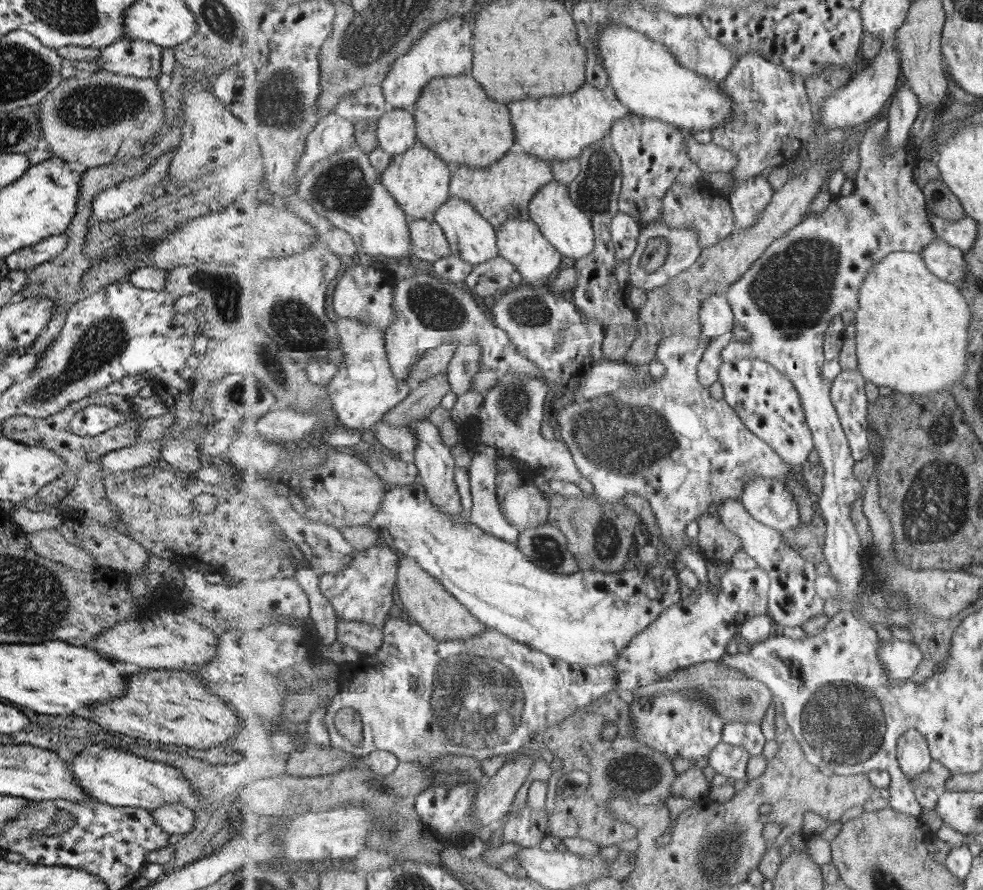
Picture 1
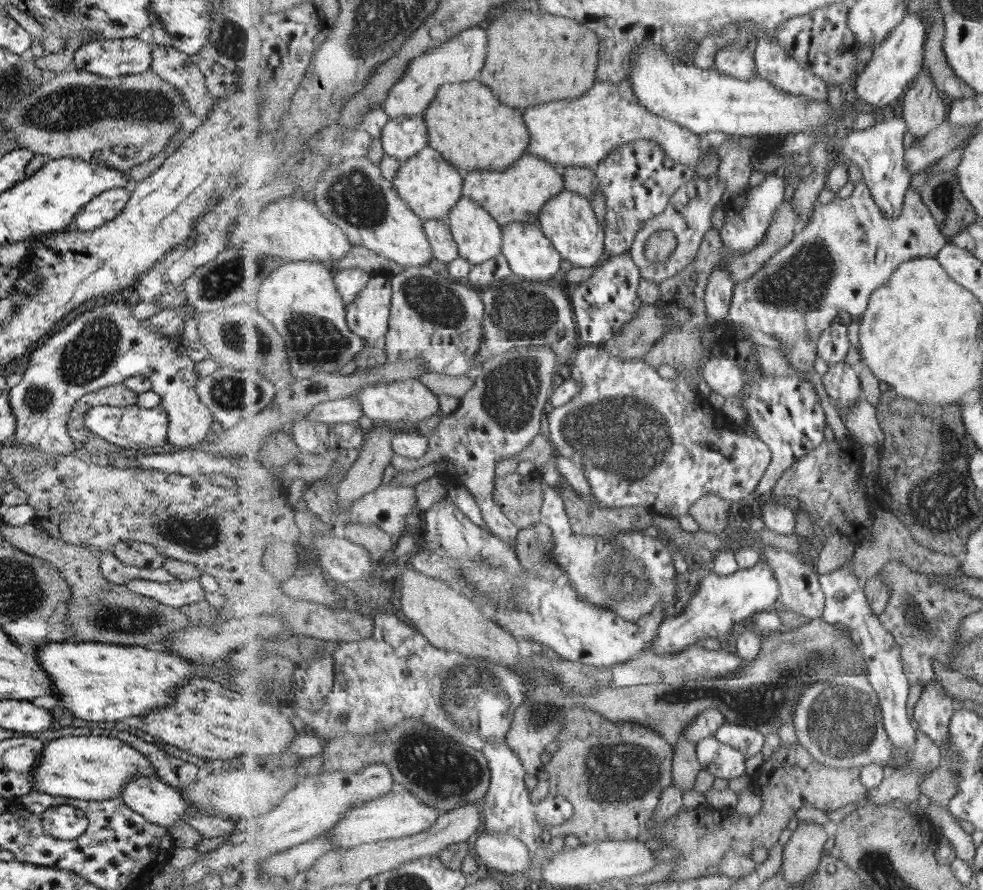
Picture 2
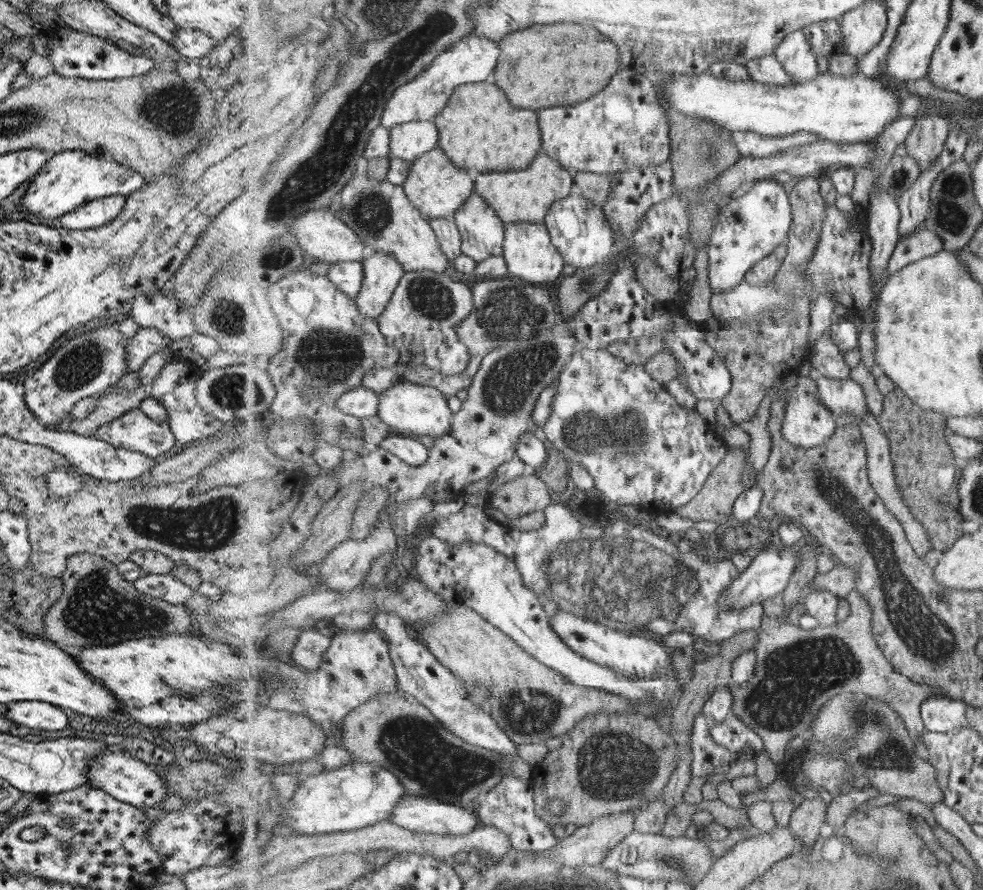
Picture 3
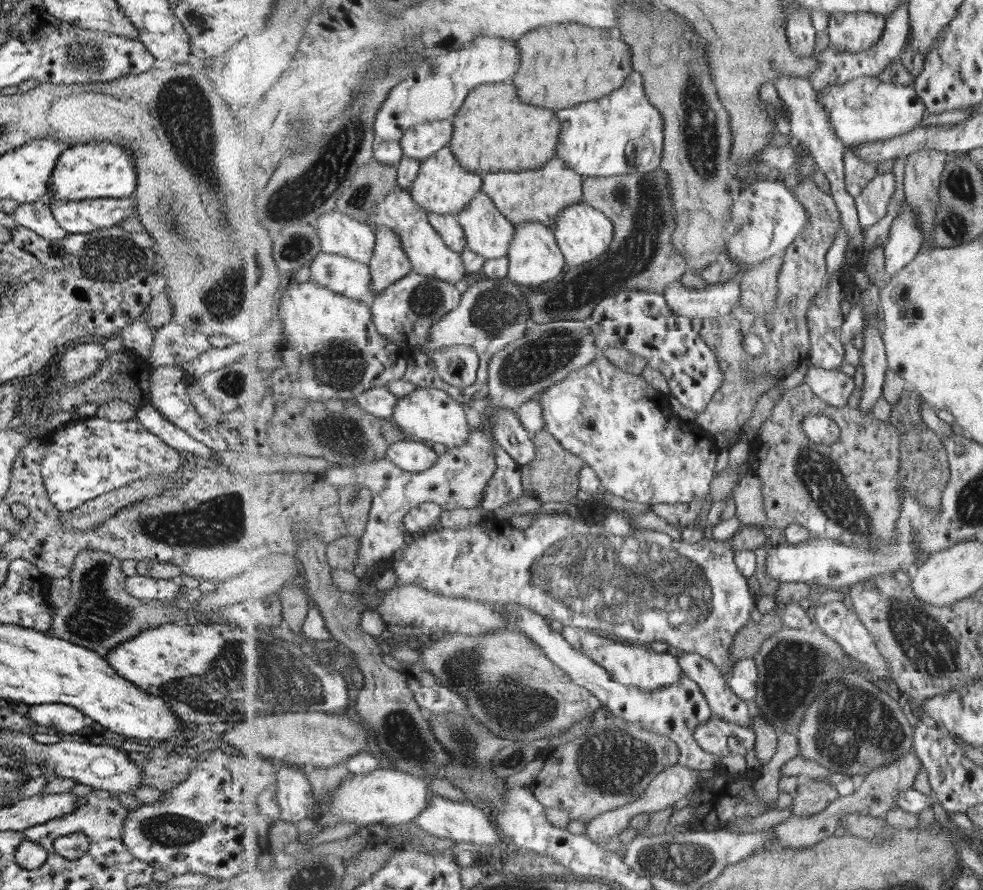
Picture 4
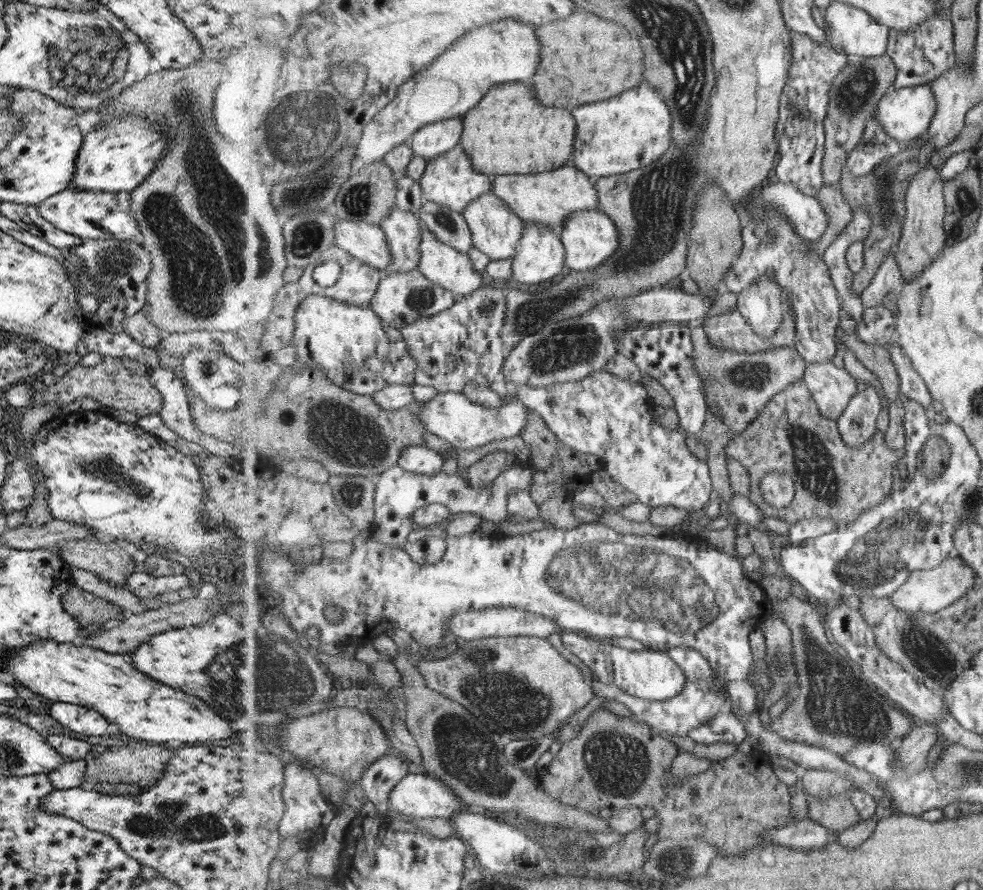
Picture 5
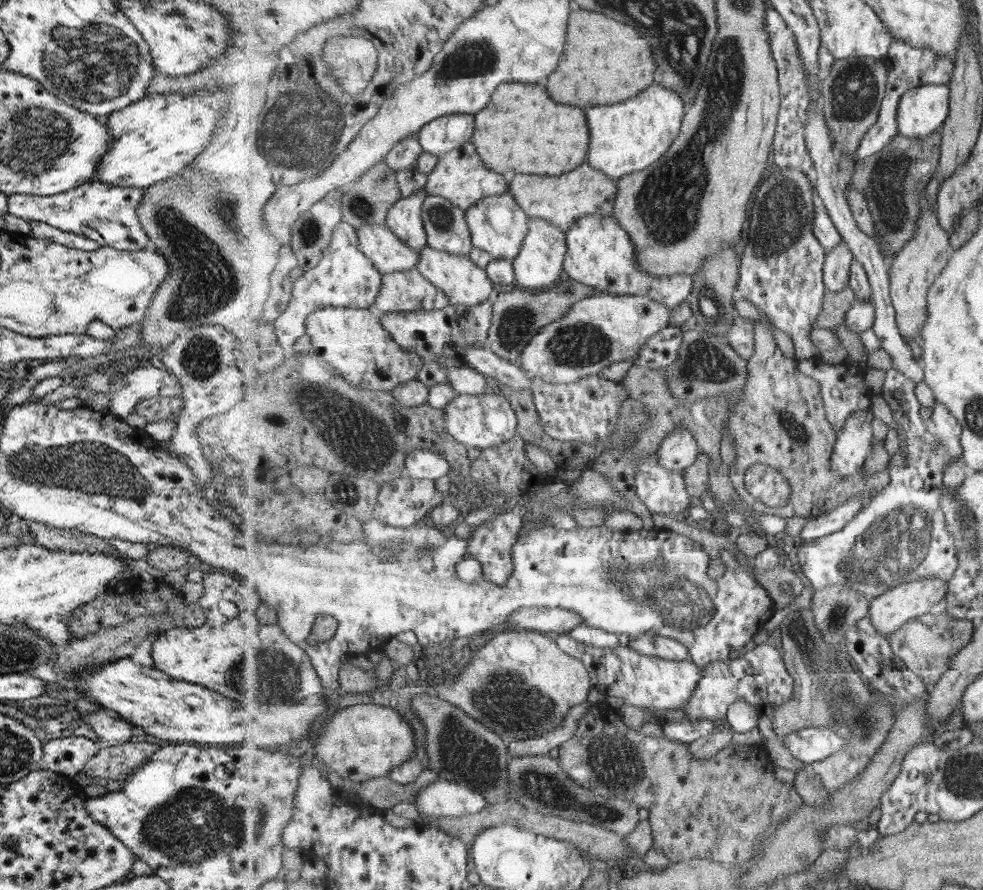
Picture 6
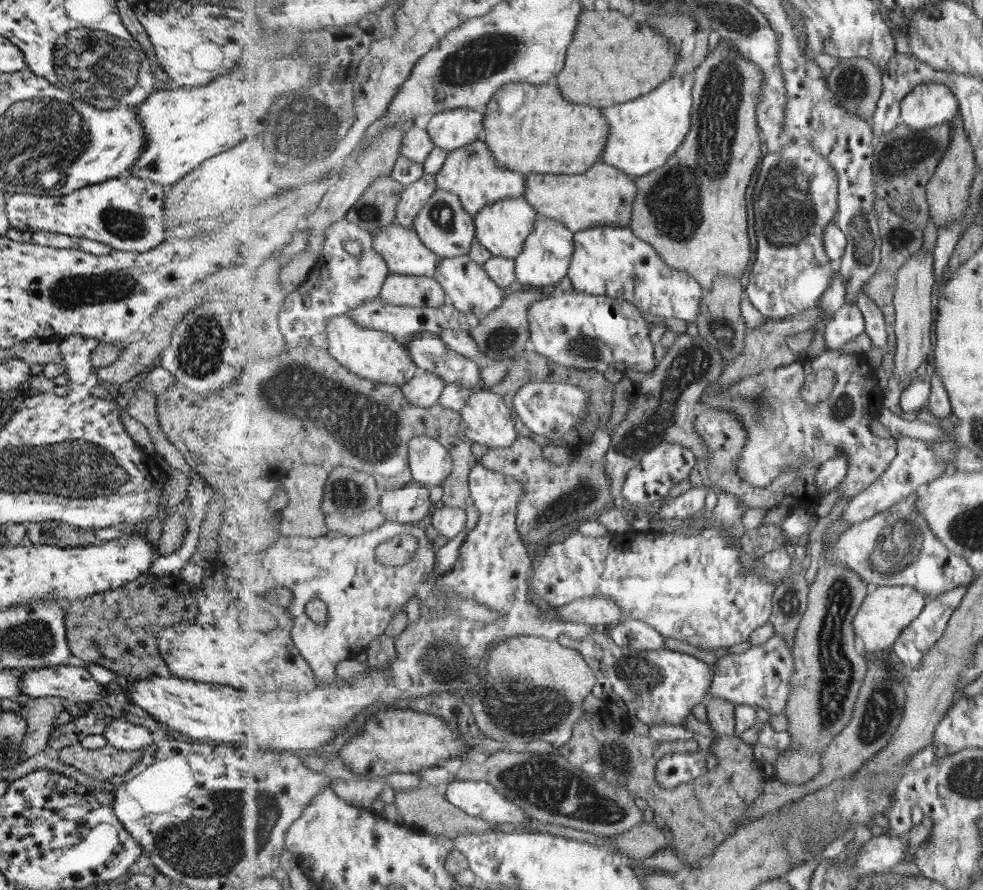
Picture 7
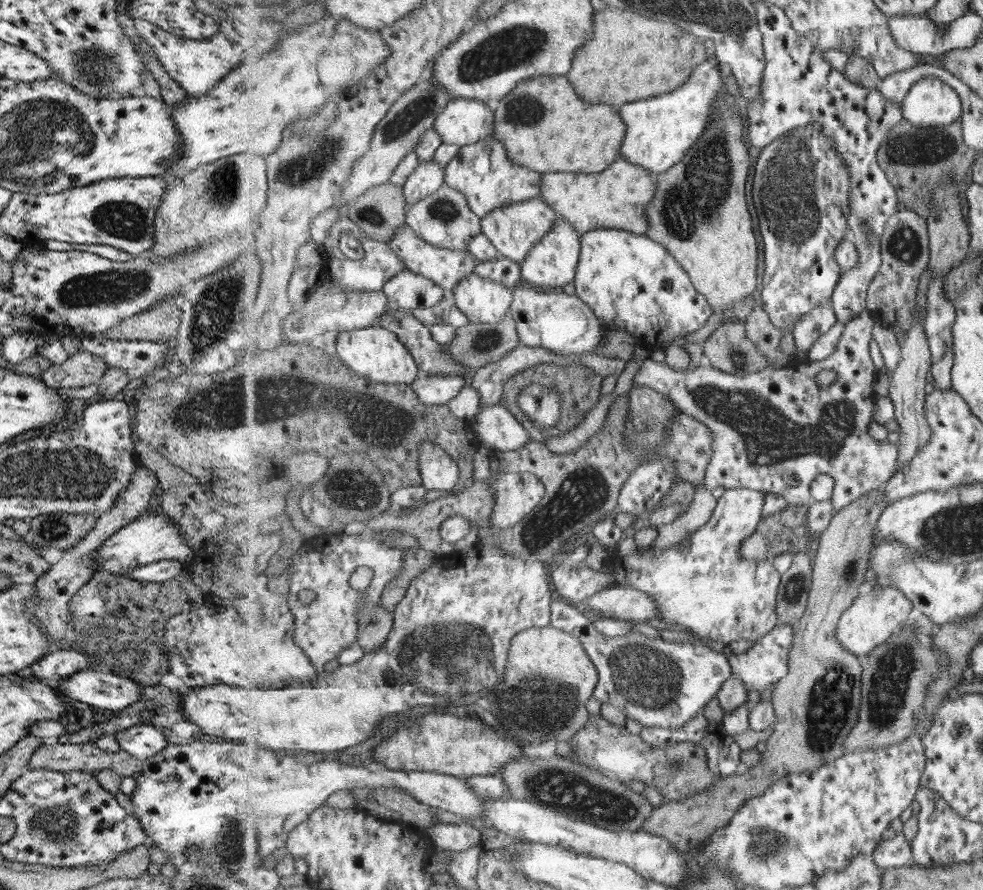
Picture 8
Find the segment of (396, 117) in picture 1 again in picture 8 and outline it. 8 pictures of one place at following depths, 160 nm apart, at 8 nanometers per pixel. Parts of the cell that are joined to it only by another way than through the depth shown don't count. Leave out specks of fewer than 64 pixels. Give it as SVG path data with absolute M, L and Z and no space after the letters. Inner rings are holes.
M452 99L437 118L434 130L443 137L443 143L473 145L494 136L496 112L485 101Z

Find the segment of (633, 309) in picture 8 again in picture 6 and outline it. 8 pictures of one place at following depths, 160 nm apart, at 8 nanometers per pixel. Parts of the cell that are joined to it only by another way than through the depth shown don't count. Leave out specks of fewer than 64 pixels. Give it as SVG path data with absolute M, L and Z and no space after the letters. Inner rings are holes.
M587 215L585 218L577 220L568 230L568 256L565 259L564 267L570 279L587 286L596 288L596 292L613 291L615 295L637 295L649 297L659 301L664 305L676 308L683 302L688 301L694 287L694 276L690 274L673 274L673 276L651 276L648 272L641 271L640 264L636 260L637 248L633 245L633 240L629 237L624 227L620 225L614 216L603 217L597 215Z

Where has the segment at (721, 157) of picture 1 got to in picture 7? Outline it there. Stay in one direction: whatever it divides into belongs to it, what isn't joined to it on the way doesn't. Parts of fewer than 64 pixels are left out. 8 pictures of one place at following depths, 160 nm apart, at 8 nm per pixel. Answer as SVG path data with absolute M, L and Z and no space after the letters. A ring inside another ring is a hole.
M675 76L657 87L657 92L641 96L633 102L611 106L605 112L609 116L612 135L609 136L602 162L625 172L631 178L649 175L663 168L684 144L693 124L693 84L696 78Z

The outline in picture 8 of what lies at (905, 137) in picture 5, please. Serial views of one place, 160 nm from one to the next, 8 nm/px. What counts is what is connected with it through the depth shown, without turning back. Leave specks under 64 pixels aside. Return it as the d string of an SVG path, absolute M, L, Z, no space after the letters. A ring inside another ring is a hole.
M926 76L902 102L904 118L919 127L945 127L964 115L960 93L943 79Z

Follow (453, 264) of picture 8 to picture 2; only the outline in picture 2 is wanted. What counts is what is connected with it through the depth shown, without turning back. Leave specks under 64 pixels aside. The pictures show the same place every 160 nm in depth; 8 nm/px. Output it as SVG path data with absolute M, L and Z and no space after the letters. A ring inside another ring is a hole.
M281 198L266 208L261 218L238 218L230 221L228 246L235 249L259 250L265 257L281 256L291 261L319 261L332 263L345 258L353 242L332 220L321 212L312 199Z

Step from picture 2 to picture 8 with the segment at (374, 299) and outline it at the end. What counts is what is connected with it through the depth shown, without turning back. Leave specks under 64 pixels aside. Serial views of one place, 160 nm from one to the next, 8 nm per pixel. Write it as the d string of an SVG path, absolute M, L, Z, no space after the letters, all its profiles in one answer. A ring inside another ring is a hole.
M435 160L420 163L403 186L407 206L417 204L443 187L446 184L445 174L446 167L435 163Z

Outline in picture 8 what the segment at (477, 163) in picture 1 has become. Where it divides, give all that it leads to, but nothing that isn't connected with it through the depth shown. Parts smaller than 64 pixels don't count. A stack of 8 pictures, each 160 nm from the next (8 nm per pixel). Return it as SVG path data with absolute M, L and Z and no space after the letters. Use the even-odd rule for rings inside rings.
M541 76L521 81L506 98L500 101L496 110L496 131L494 137L505 145L513 162L543 174L573 172L595 174L604 172L621 159L625 136L629 128L621 118L620 108L607 104L587 104L573 90L565 76Z

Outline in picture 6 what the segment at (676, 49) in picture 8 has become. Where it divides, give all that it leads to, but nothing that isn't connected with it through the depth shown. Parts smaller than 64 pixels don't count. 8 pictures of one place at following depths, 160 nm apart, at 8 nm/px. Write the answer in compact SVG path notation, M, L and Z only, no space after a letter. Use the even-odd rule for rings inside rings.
M574 7L569 15L568 26L569 40L565 56L561 57L561 68L549 78L549 90L557 102L579 108L620 104L655 84L658 66L653 60L653 50L649 48L649 42L635 32L636 28L601 12L578 7Z

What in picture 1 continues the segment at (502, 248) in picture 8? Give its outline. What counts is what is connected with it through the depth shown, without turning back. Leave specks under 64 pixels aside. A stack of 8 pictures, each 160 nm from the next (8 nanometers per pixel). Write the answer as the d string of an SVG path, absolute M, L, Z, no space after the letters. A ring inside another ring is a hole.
M451 196L447 203L435 211L433 220L444 228L445 235L452 246L452 255L462 258L474 266L500 256L497 228L480 212L477 212L469 201Z

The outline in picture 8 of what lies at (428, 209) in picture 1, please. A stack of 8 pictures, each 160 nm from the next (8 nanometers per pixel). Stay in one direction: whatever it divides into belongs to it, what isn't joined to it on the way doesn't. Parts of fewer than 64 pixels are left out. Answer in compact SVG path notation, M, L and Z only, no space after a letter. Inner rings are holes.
M494 136L461 147L460 154L446 166L445 174L445 183L464 193L468 205L481 219L496 208L541 197L543 179L543 174L513 162L505 145Z

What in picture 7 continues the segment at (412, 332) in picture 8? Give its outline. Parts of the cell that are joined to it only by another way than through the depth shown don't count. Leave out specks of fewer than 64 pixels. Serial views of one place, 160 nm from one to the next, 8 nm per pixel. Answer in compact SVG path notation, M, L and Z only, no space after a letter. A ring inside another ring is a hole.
M426 331L418 332L407 347L420 371L433 372L447 383L479 389L482 365L455 352L445 344L441 336L434 336Z

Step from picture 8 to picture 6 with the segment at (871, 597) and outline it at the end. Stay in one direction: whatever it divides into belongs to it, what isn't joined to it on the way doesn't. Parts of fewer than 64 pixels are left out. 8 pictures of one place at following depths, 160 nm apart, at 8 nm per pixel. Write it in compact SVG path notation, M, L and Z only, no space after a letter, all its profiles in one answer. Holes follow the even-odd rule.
M917 580L909 584L898 585L895 589L871 600L868 620L873 622L877 632L887 637L900 631L911 619L917 619L935 610L941 609L949 592L949 584L945 580Z

